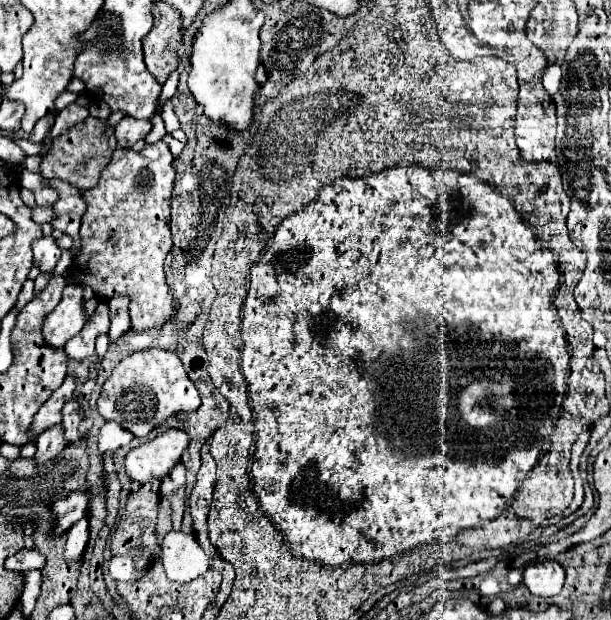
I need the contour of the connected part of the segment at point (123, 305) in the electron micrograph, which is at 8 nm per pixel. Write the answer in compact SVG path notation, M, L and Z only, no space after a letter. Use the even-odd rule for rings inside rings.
M115 296L109 300L109 312L111 312L111 326L109 326L109 342L115 342L119 336L123 336L129 330L129 300Z

